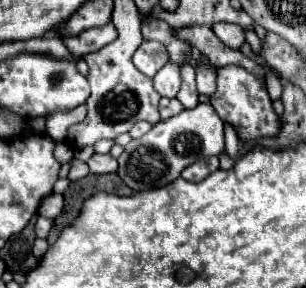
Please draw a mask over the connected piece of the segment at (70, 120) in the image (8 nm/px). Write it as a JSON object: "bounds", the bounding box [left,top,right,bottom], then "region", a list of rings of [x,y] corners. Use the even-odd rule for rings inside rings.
{"bounds":[46,105,86,141],"region":[[[78,105],[74,111],[68,111],[68,113],[54,113],[46,119],[46,133],[54,141],[62,141],[66,135],[66,129],[74,123],[84,121],[84,117],[86,117],[86,105]]]}

